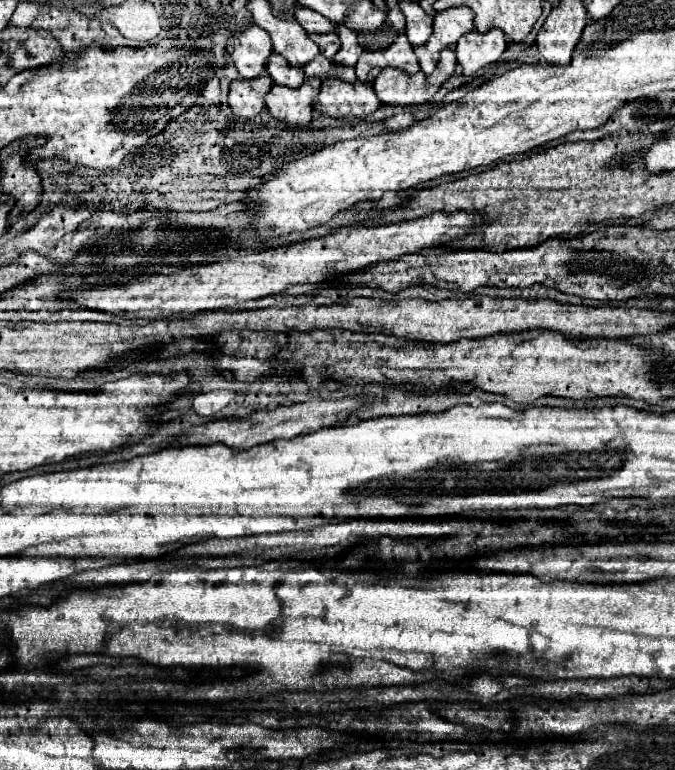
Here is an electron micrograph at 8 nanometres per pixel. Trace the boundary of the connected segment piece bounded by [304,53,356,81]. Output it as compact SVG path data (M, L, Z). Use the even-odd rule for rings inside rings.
M322 53L316 55L310 63L306 63L304 73L306 73L306 77L316 75L316 77L320 77L320 79L326 79L326 77L338 77L338 79L342 79L342 81L354 81L354 79L356 79L354 69L350 69L350 67L346 67L346 65L340 65L340 63L336 63L334 59L324 57Z

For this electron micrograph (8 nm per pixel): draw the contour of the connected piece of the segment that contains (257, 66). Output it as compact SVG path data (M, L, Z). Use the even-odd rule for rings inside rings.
M250 25L234 37L232 61L242 79L254 79L266 71L266 59L272 53L270 35L258 27Z

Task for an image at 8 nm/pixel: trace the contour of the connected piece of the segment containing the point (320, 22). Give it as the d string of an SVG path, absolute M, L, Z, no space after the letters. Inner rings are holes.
M296 7L294 17L308 33L330 33L336 27L336 23L328 21L324 15L320 15L312 9L306 9L306 7Z

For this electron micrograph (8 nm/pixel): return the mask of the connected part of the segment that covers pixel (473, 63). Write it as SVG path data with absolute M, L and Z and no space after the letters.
M490 27L486 33L470 31L468 35L462 35L456 43L456 57L462 65L462 73L474 75L484 65L498 61L506 47L508 43L498 27Z

